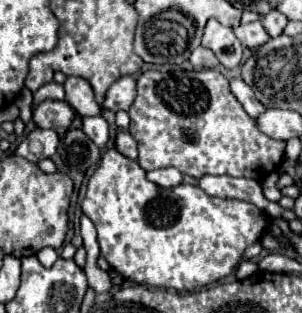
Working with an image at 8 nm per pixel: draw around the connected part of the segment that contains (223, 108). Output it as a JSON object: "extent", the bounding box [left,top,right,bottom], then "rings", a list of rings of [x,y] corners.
{"extent":[128,71,284,181],"rings":[[[144,71],[136,81],[136,99],[128,111],[130,133],[138,143],[138,163],[144,171],[176,167],[200,179],[202,175],[252,177],[262,181],[280,167],[284,141],[264,135],[232,95],[228,79],[214,71]]]}

